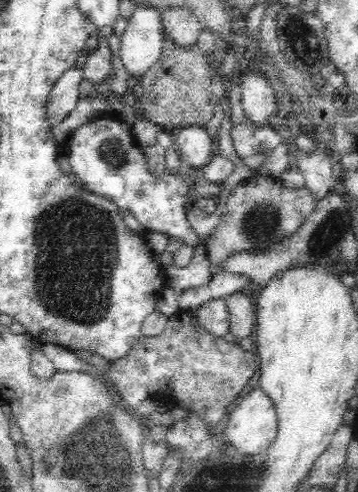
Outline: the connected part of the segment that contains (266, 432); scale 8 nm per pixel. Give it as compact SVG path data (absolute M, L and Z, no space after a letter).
M255 387L247 397L243 397L235 409L229 411L229 425L225 427L225 441L237 449L237 455L261 455L271 447L271 443L277 437L279 421L277 421L277 409L271 397L259 387Z

